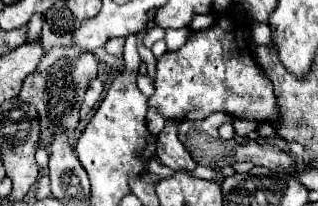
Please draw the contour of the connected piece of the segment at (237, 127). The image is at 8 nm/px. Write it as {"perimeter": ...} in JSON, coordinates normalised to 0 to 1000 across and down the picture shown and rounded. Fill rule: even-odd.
{"perimeter":[[[736,578],[733,617],[745,650],[758,665],[777,660],[786,641],[802,636],[821,592],[808,592],[805,583],[755,583]]]}

